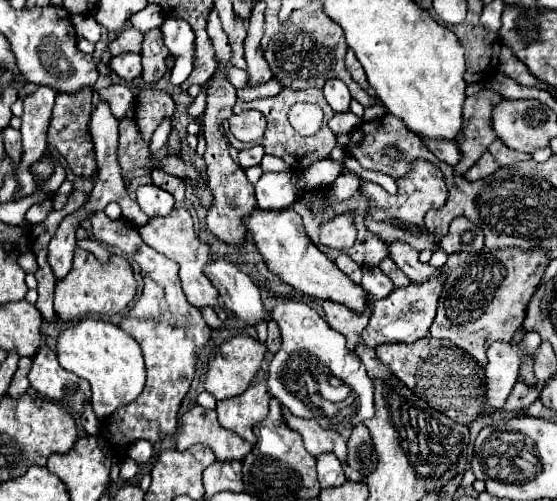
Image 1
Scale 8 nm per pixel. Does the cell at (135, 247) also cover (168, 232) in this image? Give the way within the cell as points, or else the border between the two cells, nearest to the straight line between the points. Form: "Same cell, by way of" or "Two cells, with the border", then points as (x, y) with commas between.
Two cells, with the border (137, 226), (139, 236), (146, 245), (152, 246), (158, 253), (177, 263), (181, 286), (186, 294), (187, 302), (191, 303), (195, 308)

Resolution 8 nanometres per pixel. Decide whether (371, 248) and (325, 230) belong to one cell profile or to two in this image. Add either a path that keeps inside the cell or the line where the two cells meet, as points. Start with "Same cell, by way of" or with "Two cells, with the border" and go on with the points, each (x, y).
Two cells, with the border (345, 251), (347, 250), (347, 248), (352, 247), (352, 245), (356, 242), (357, 237), (357, 229), (354, 225), (353, 219), (351, 218), (351, 215)

